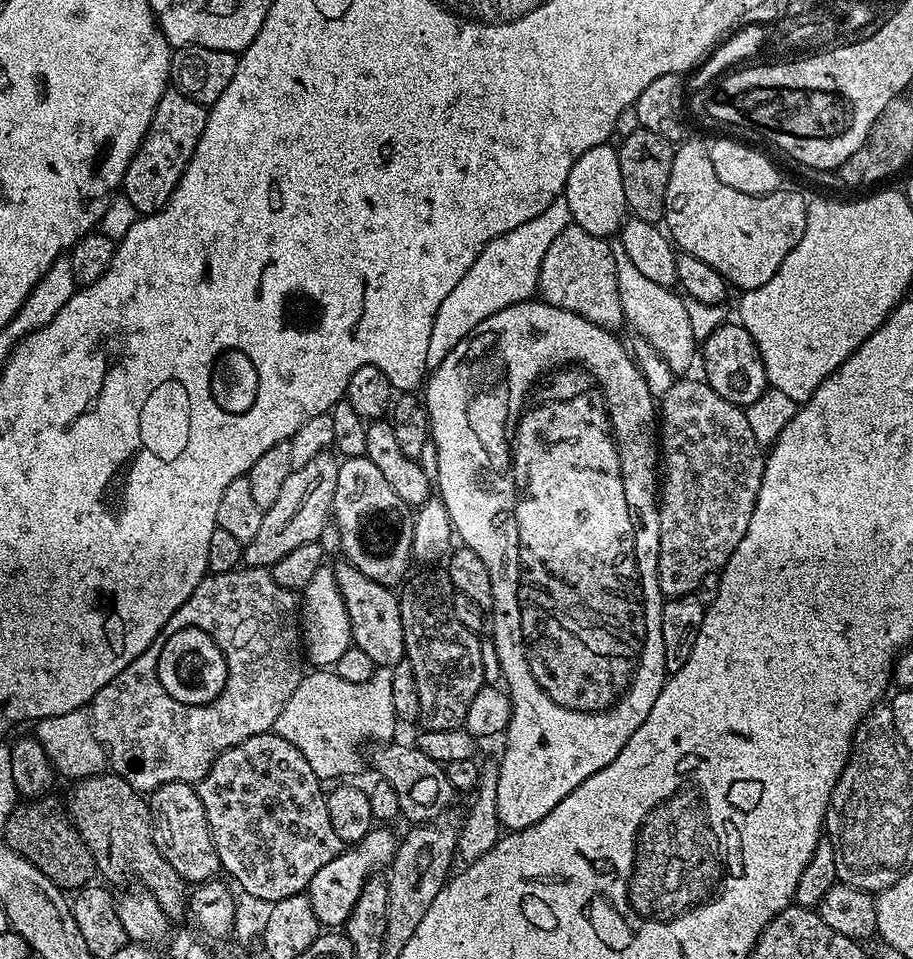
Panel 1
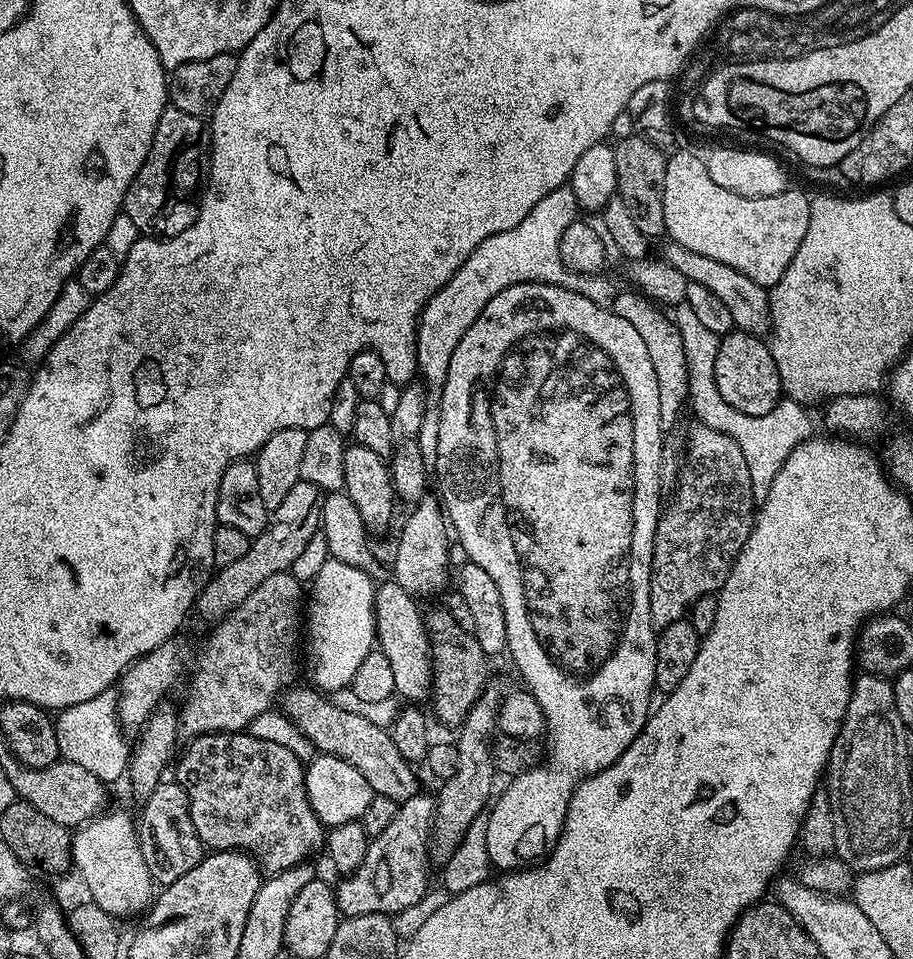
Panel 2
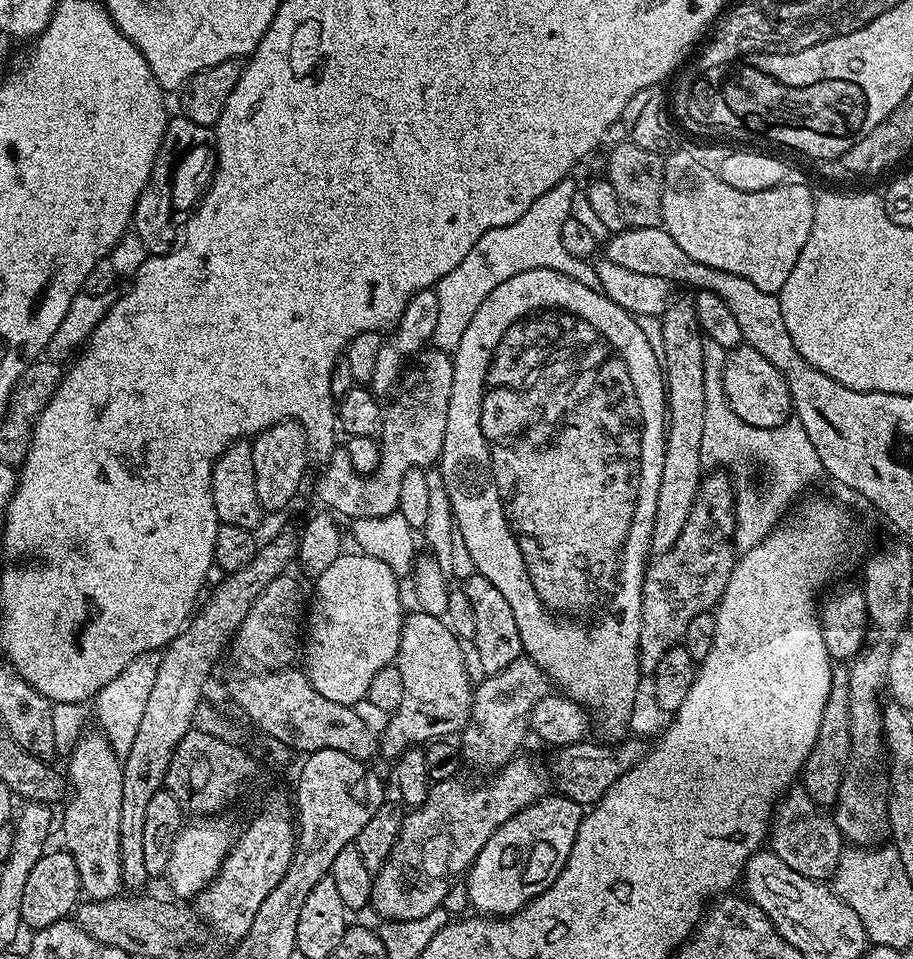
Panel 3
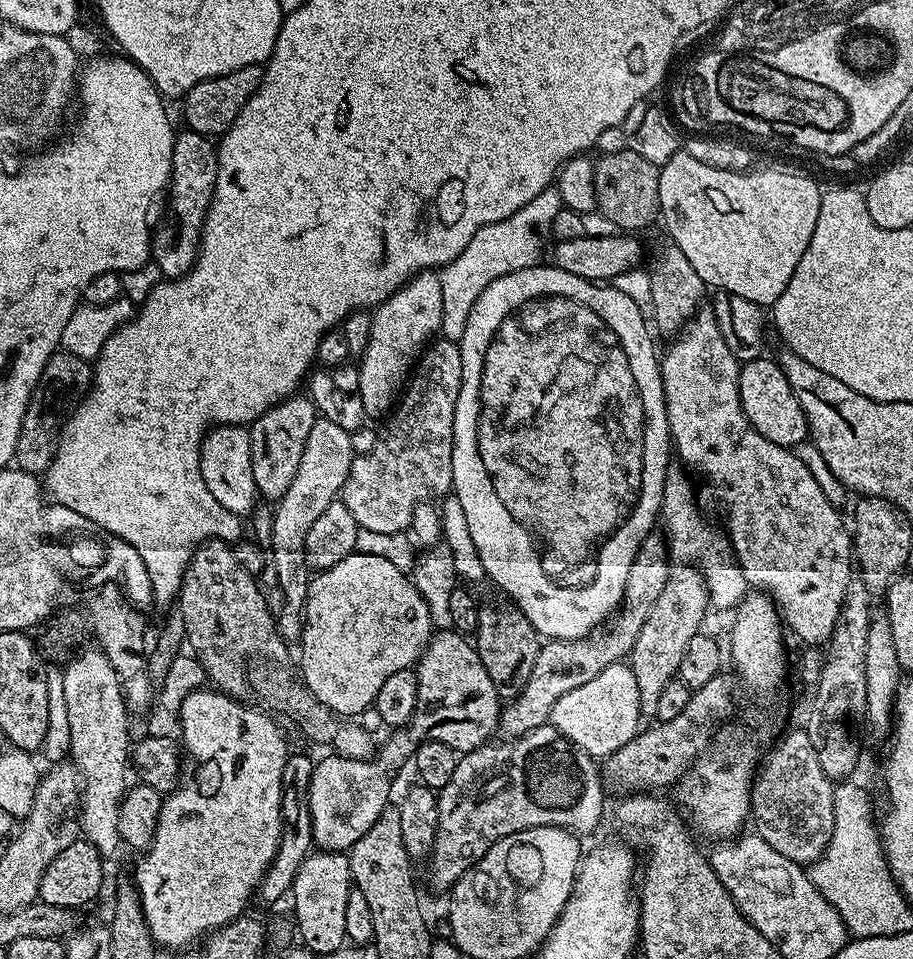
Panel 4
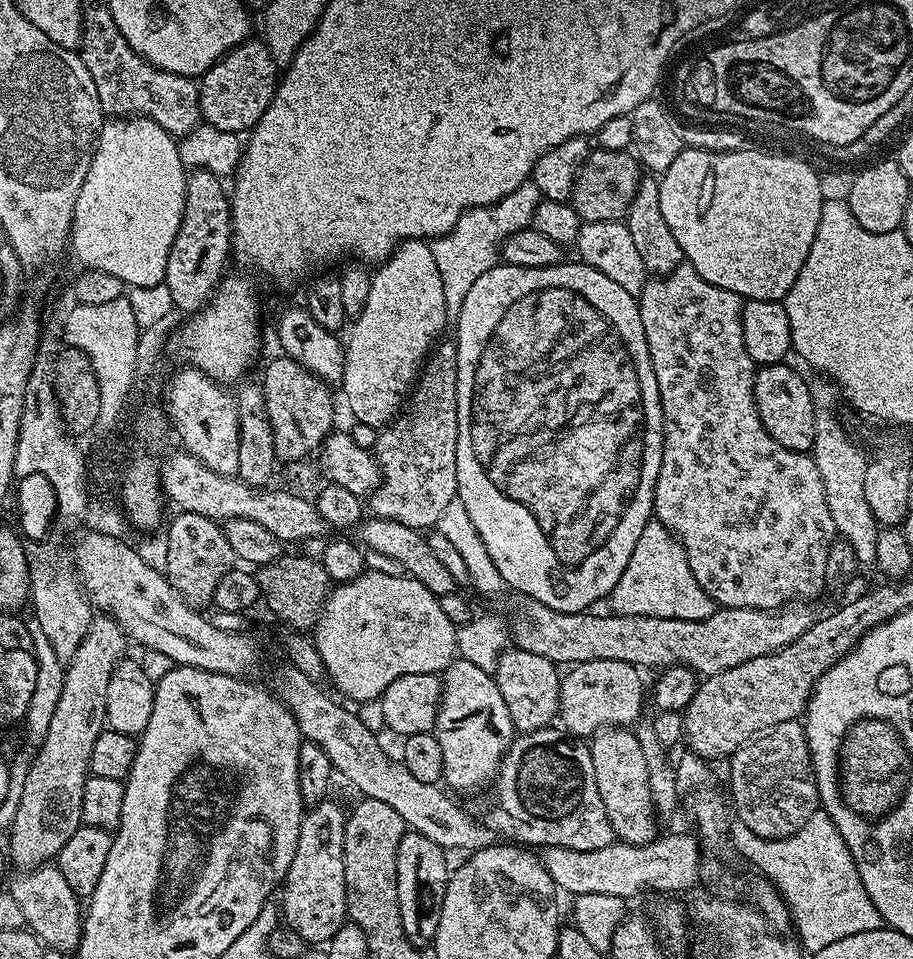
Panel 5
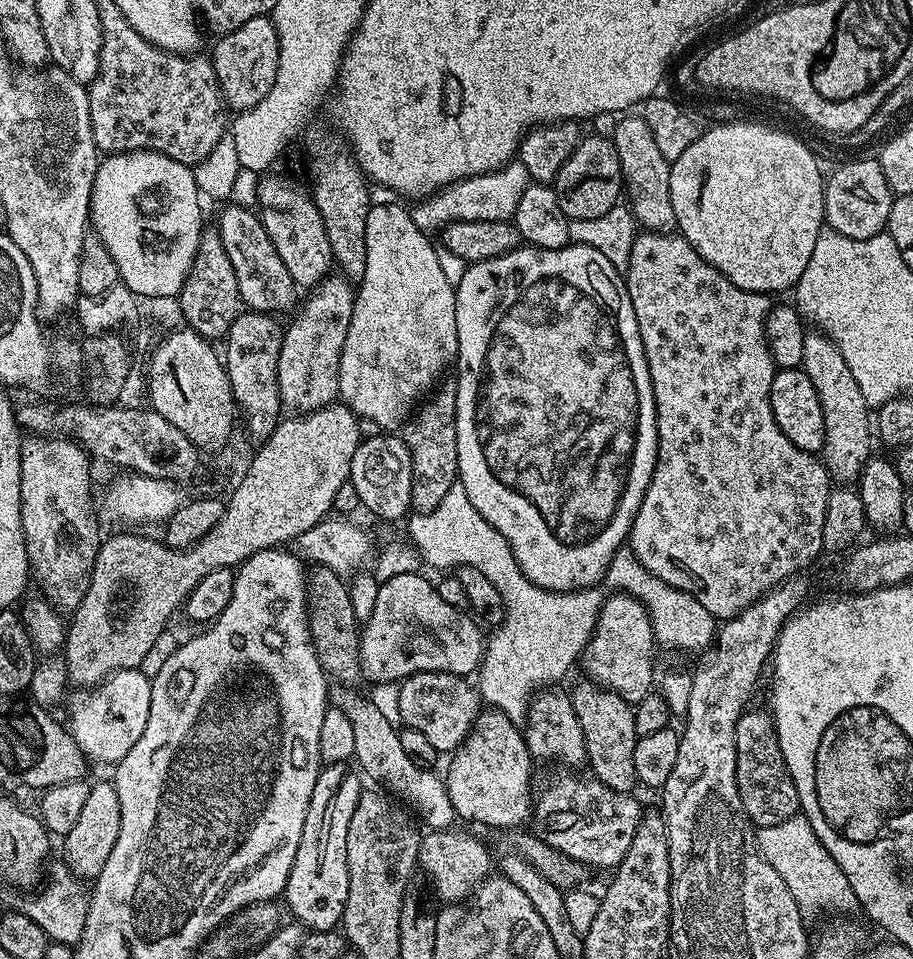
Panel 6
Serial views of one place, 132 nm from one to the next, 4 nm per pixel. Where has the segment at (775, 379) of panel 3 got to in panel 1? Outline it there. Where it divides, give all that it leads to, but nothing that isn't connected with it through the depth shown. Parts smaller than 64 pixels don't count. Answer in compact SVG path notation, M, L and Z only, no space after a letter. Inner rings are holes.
M739 322L720 324L709 337L706 337L702 342L702 360L703 356L703 379L717 394L732 404L739 406L752 404L769 387L758 346Z

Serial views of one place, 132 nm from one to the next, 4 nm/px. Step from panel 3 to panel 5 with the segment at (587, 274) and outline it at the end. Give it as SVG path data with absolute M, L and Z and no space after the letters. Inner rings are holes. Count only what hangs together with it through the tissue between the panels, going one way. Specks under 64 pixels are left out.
M528 179L518 186L518 190L510 190L510 194L501 200L466 210L446 235L431 241L434 263L438 265L438 274L442 274L442 294L446 294L449 317L459 316L462 302L466 302L466 294L470 294L470 286L474 286L486 270L496 267L500 260L500 243L510 234L531 225L534 210L538 210L541 199L538 186Z

